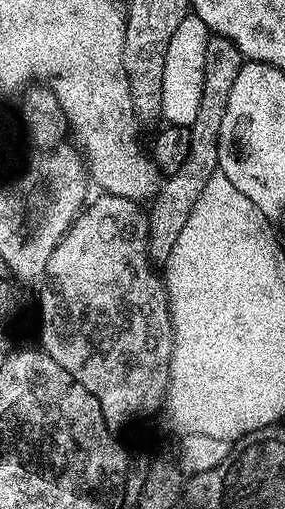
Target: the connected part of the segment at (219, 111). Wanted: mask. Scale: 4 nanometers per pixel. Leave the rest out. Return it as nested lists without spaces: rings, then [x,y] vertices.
[[[212,35],[206,47],[203,59],[203,96],[199,96],[199,113],[189,125],[191,132],[191,152],[187,152],[187,160],[179,172],[168,175],[160,183],[159,191],[148,207],[149,215],[149,261],[163,264],[167,256],[171,256],[171,248],[175,248],[175,240],[179,240],[187,220],[191,216],[191,208],[203,196],[203,188],[207,188],[207,180],[219,172],[219,128],[223,124],[223,116],[227,113],[227,99],[231,96],[231,87],[239,72],[246,64],[246,58],[225,37]]]

